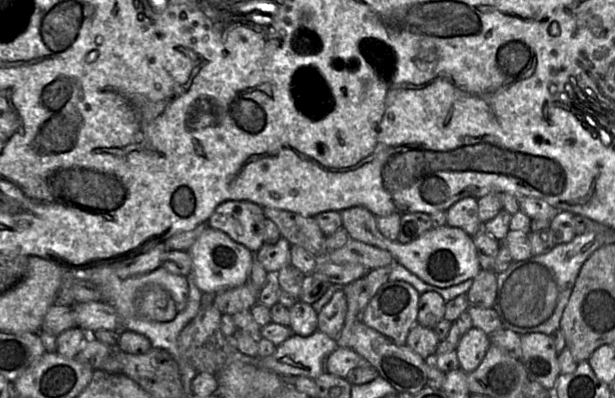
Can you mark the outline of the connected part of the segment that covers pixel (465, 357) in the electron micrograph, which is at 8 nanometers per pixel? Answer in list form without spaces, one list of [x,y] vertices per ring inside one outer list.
[[[476,327],[461,335],[456,347],[460,369],[466,373],[477,369],[490,345],[490,336]]]

